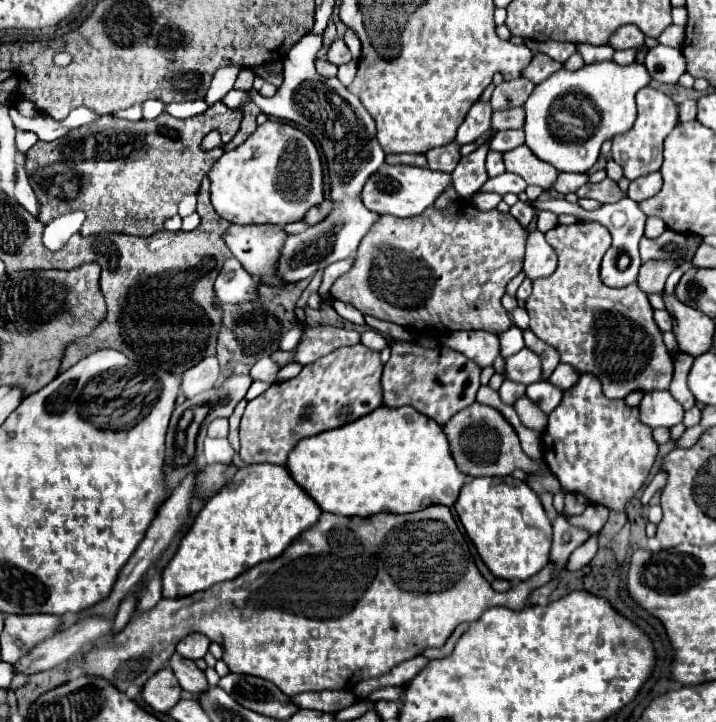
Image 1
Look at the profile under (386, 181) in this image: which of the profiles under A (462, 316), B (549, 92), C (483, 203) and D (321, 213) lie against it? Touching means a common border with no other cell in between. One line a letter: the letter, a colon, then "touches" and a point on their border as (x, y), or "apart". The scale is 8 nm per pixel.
A: touches (408, 216)
B: apart
C: apart
D: apart

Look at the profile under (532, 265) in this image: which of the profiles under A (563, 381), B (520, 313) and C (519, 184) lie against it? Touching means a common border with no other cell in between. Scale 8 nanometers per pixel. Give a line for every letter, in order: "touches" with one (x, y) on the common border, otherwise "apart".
A: apart
B: apart
C: apart

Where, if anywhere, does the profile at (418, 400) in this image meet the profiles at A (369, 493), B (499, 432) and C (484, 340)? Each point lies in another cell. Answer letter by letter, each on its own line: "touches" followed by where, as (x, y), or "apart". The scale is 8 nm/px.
A: touches (417, 410)
B: touches (459, 411)
C: touches (462, 353)

